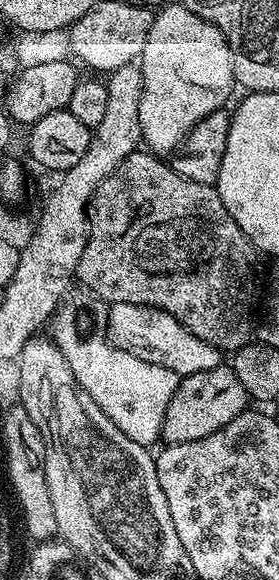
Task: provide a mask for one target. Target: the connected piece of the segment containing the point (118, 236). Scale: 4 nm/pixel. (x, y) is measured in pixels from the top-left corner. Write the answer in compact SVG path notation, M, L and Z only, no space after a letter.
M137 148L130 156L122 159L118 168L114 168L114 172L110 172L110 176L106 176L106 180L102 180L102 184L98 184L98 188L92 196L88 208L88 243L84 246L82 256L76 265L75 277L86 289L93 290L104 301L104 304L121 302L135 306L153 306L174 316L174 320L178 320L190 332L194 332L194 336L198 336L198 340L206 340L206 344L216 346L222 352L234 352L246 345L247 342L253 341L254 338L254 334L252 334L252 326L254 330L252 289L256 286L256 257L258 257L256 247L242 232L242 228L238 228L238 224L234 220L234 216L230 216L226 204L222 204L222 196L217 192L215 186L198 184L198 180L186 180L186 176L178 176L178 172L174 172L174 168L163 157Z

